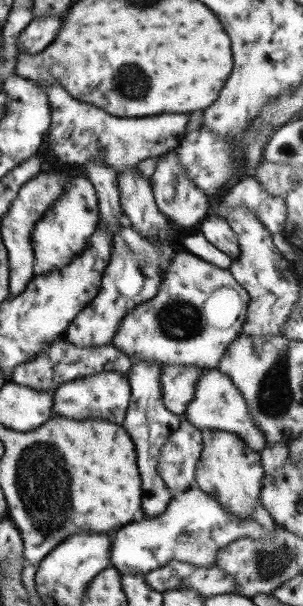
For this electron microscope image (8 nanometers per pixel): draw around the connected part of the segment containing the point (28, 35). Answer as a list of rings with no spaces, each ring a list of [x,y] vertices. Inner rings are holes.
[[[62,16],[33,17],[32,22],[18,36],[18,51],[30,54],[42,52],[54,42],[60,28],[62,28]]]

